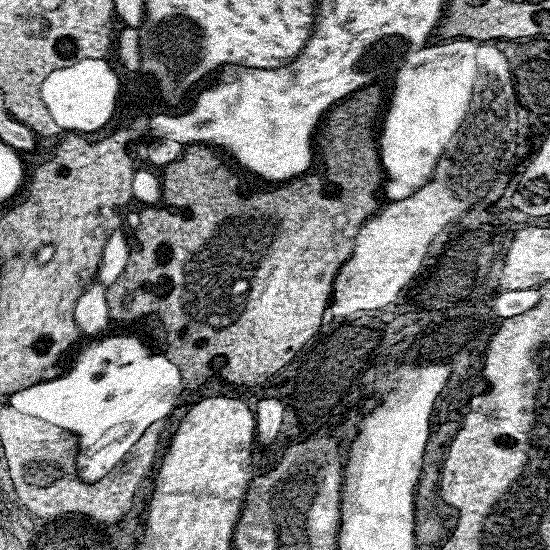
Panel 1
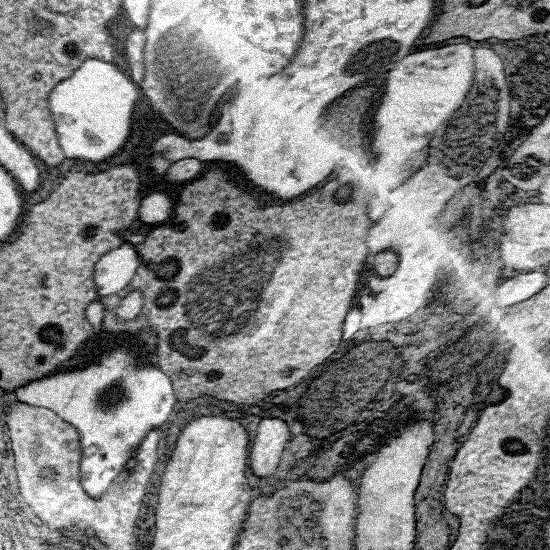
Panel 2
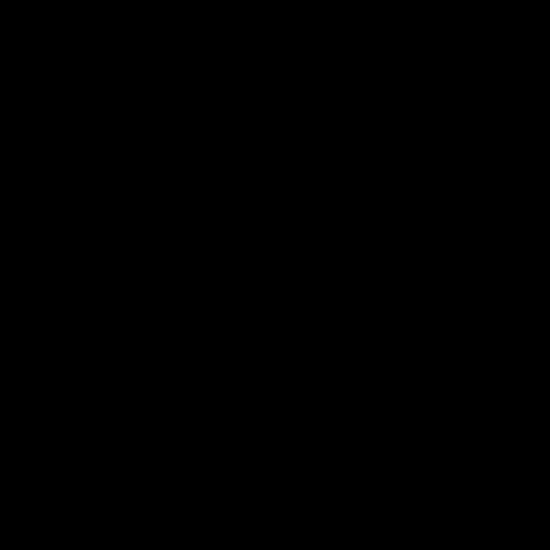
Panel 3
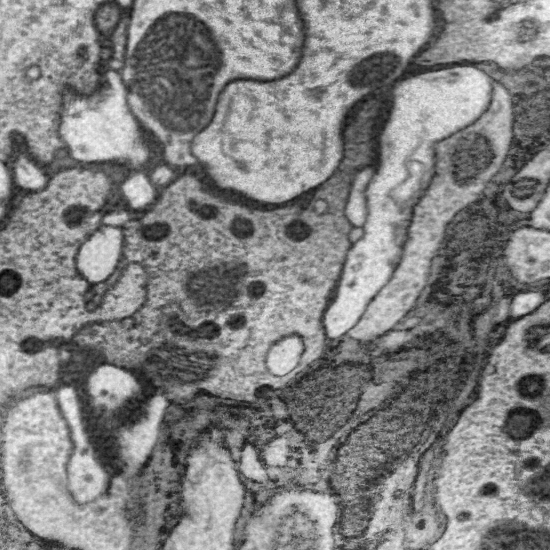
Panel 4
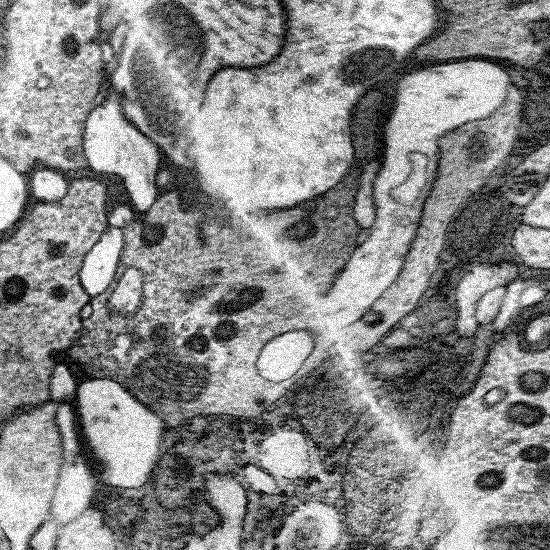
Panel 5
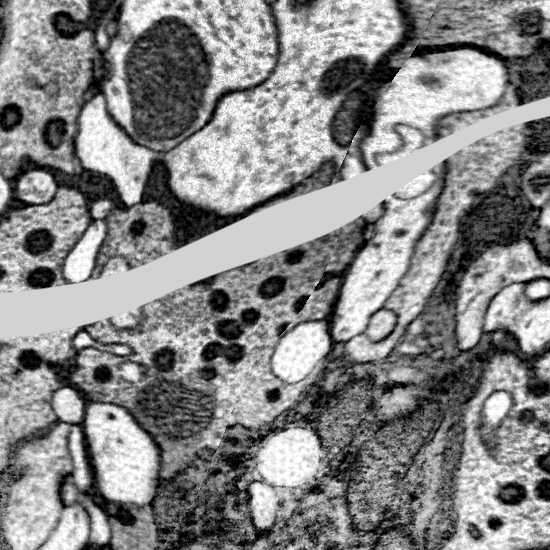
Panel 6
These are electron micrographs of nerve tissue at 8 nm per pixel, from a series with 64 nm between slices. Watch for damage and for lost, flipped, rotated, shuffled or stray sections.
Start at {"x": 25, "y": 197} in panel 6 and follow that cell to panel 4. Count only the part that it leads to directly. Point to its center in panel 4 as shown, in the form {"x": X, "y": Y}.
{"x": 29, "y": 176}

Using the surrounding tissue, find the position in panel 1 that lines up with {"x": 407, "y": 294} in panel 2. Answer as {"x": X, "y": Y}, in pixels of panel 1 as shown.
{"x": 386, "y": 292}

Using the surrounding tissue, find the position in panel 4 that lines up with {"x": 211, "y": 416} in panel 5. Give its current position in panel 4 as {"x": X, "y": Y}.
{"x": 214, "y": 406}

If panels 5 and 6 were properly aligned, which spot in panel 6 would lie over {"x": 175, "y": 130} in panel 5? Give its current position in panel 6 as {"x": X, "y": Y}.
{"x": 163, "y": 131}

